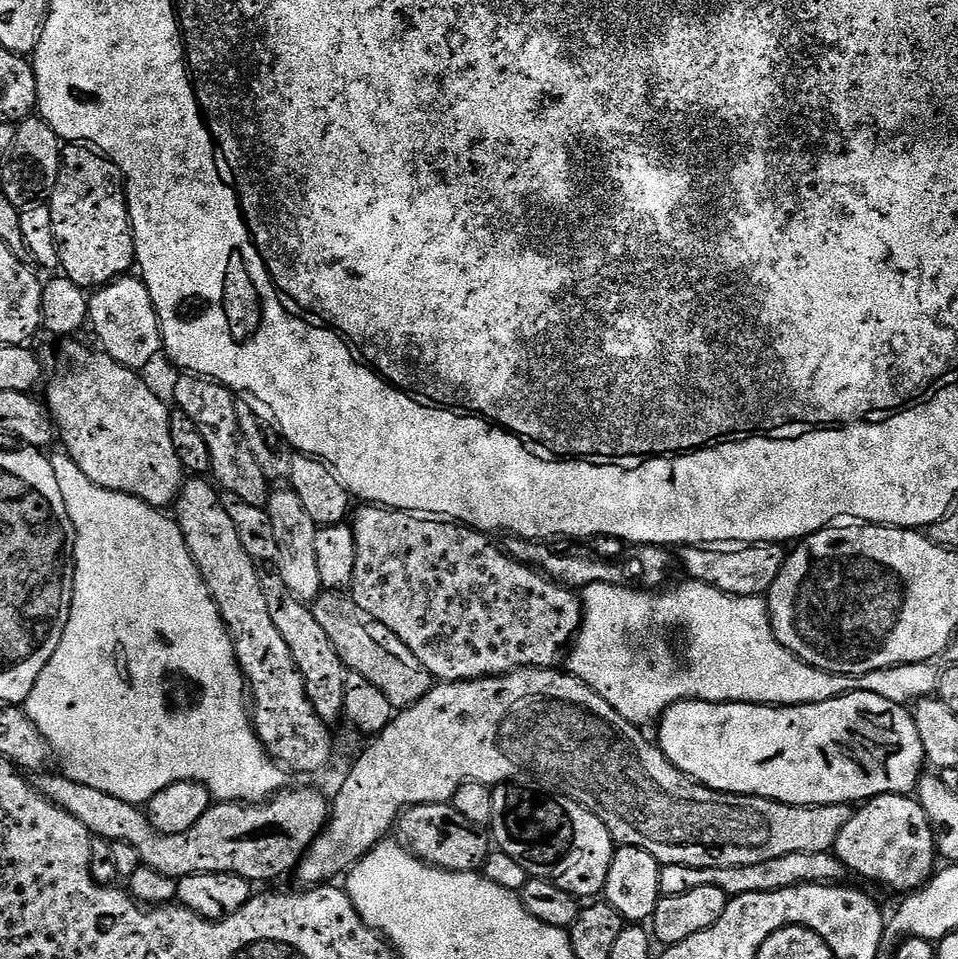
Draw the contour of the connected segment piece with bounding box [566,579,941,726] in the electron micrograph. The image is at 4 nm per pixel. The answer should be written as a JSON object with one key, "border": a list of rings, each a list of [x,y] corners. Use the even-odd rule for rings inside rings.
{"border":[[[685,579],[683,583],[678,585],[677,588],[668,586],[663,590],[645,590],[639,586],[632,587],[627,584],[592,584],[588,588],[583,589],[584,619],[580,621],[580,631],[576,633],[576,638],[572,641],[570,651],[566,656],[567,671],[596,689],[596,693],[602,698],[606,698],[606,702],[610,702],[610,706],[614,710],[618,710],[618,714],[622,714],[622,718],[626,718],[631,724],[645,726],[644,724],[650,723],[651,720],[652,723],[659,721],[665,710],[680,700],[705,700],[711,704],[771,704],[773,706],[787,706],[790,704],[817,704],[818,702],[826,702],[839,696],[845,696],[851,692],[869,692],[870,694],[878,694],[895,704],[908,706],[915,701],[936,696],[936,687],[940,681],[941,669],[939,667],[935,668],[937,666],[935,663],[899,664],[897,668],[883,668],[877,672],[862,674],[861,676],[823,672],[806,662],[802,662],[790,650],[786,650],[782,646],[782,642],[778,642],[770,622],[768,601],[764,596],[735,596],[734,594],[726,594],[714,586],[703,584],[697,580]],[[679,628],[688,635],[688,664],[683,664],[680,661],[679,654],[668,645],[668,632],[676,632]]]}

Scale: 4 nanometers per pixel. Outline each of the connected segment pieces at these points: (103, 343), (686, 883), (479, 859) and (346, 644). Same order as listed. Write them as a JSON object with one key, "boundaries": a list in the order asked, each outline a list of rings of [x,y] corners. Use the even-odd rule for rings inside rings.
{"boundaries":[[[[132,274],[121,276],[119,280],[113,280],[112,283],[105,284],[104,287],[95,289],[91,293],[88,301],[88,324],[96,331],[96,340],[100,343],[97,345],[102,351],[110,358],[114,358],[114,362],[127,368],[141,370],[146,362],[160,354],[164,347],[164,339],[160,333],[160,319],[150,298],[150,290],[143,280]]],[[[832,852],[786,854],[786,858],[770,858],[770,862],[737,868],[691,868],[666,864],[660,870],[660,895],[686,894],[686,890],[698,890],[698,886],[718,886],[718,890],[731,898],[755,892],[786,890],[799,884],[838,884],[845,879],[843,876],[846,876],[844,864]]],[[[451,803],[419,804],[407,809],[398,821],[399,839],[420,859],[447,872],[480,872],[490,855],[490,836],[458,814]]],[[[321,591],[310,607],[314,618],[322,625],[322,631],[330,637],[330,643],[334,650],[338,650],[338,658],[342,658],[345,668],[349,672],[362,674],[362,678],[374,682],[386,698],[390,698],[393,709],[409,708],[414,702],[418,702],[434,686],[434,678],[394,630],[386,630],[378,618],[370,618],[358,602],[354,602],[351,595],[344,592]]]]}

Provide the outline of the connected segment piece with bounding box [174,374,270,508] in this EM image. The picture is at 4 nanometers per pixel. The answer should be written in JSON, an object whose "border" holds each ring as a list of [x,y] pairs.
{"border":[[[182,374],[178,378],[177,392],[174,399],[175,407],[186,410],[186,414],[198,426],[212,459],[211,479],[224,492],[238,494],[250,506],[264,508],[268,502],[270,481],[262,474],[254,454],[250,454],[250,446],[242,438],[242,430],[238,426],[236,413],[236,396],[232,389],[206,376]]]}

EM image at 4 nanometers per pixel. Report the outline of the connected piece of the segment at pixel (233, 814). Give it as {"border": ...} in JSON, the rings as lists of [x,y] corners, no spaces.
{"border":[[[45,770],[34,780],[34,787],[45,798],[68,814],[74,814],[93,837],[134,846],[141,864],[176,881],[190,874],[230,874],[257,882],[295,873],[300,860],[330,819],[329,797],[312,788],[289,787],[258,804],[213,803],[190,830],[183,834],[162,834],[149,822],[143,807],[122,802],[122,798],[114,798],[114,794],[102,794],[102,790],[94,790],[94,786],[74,782],[71,775],[59,776],[52,771]]]}

